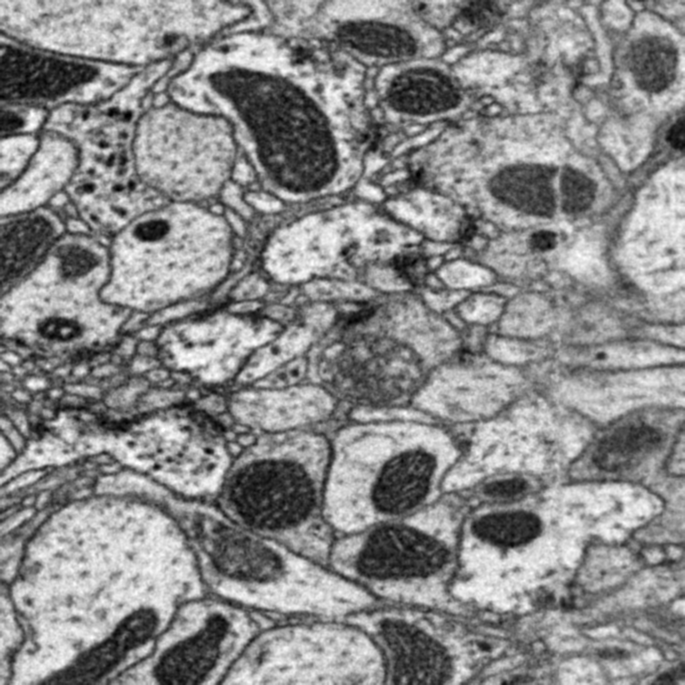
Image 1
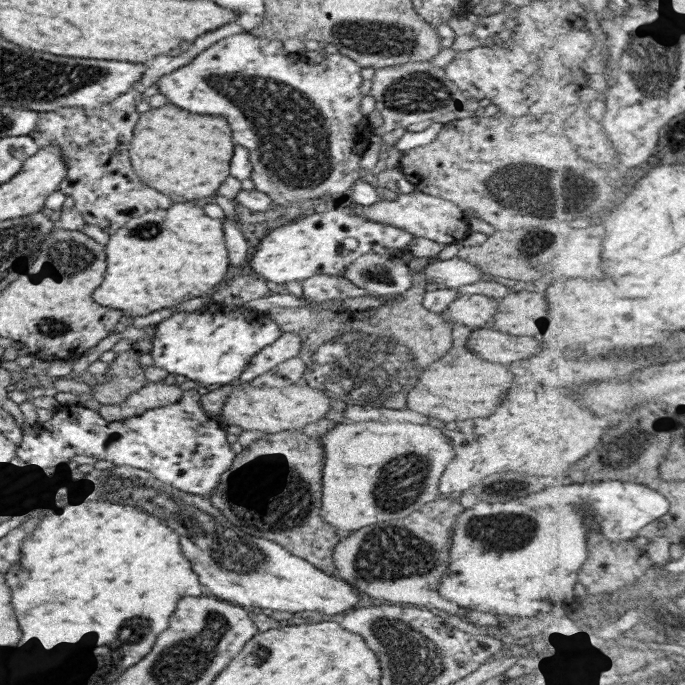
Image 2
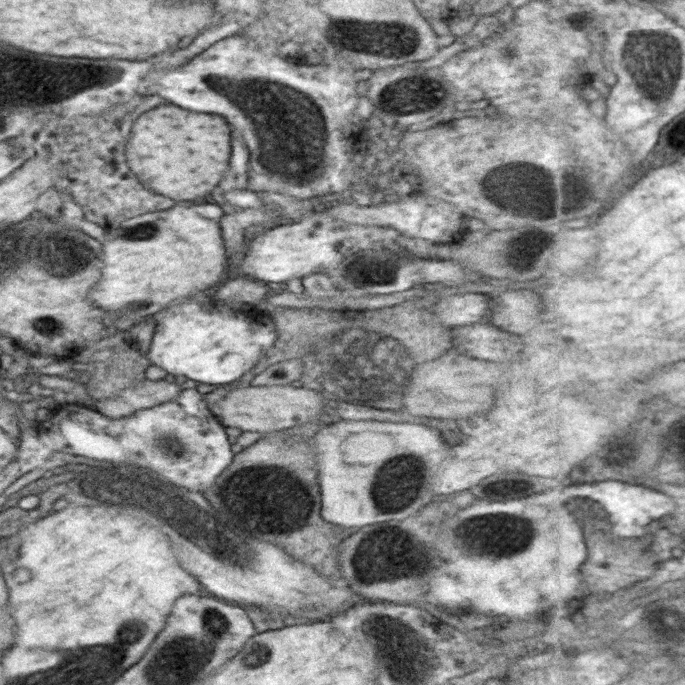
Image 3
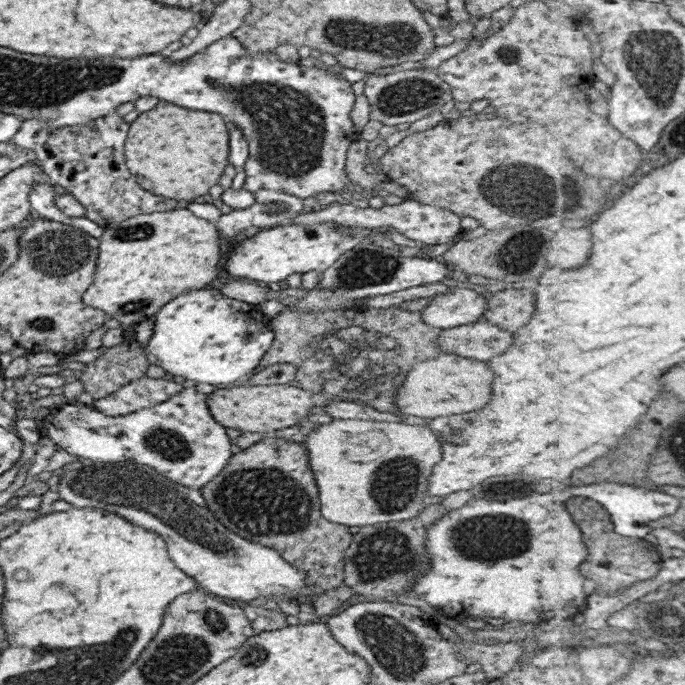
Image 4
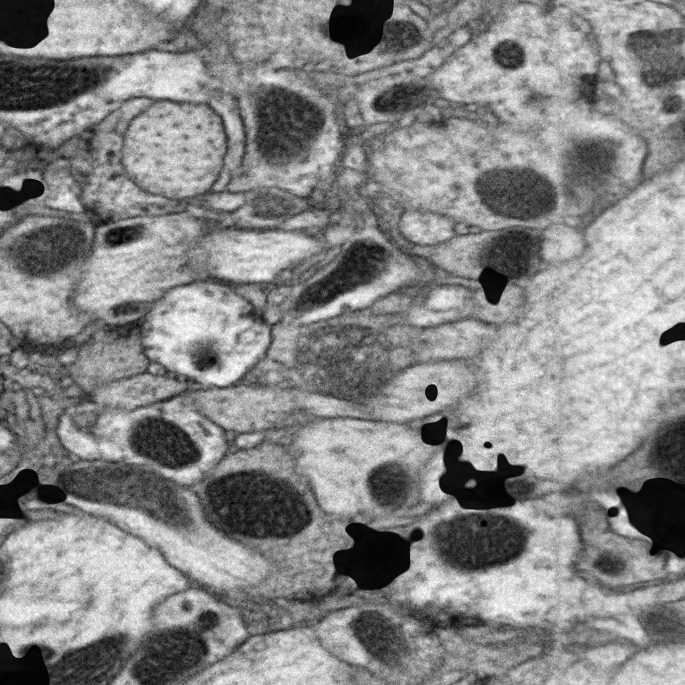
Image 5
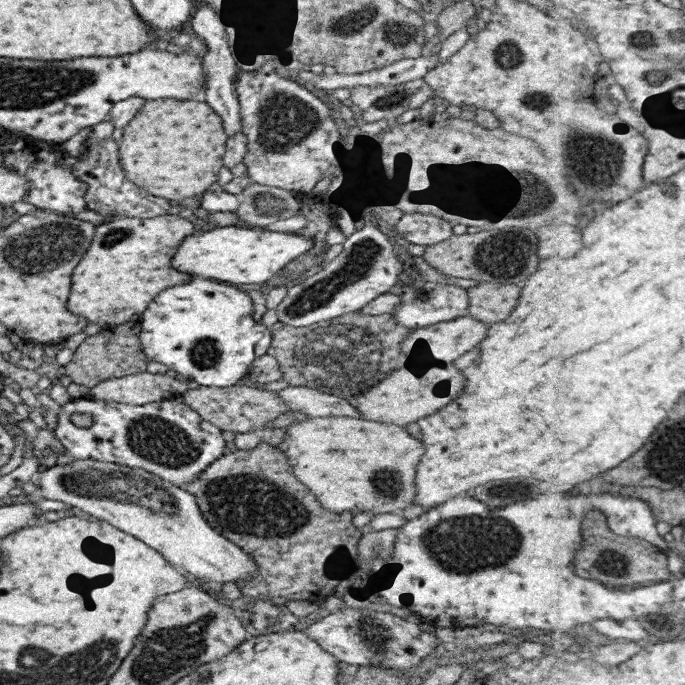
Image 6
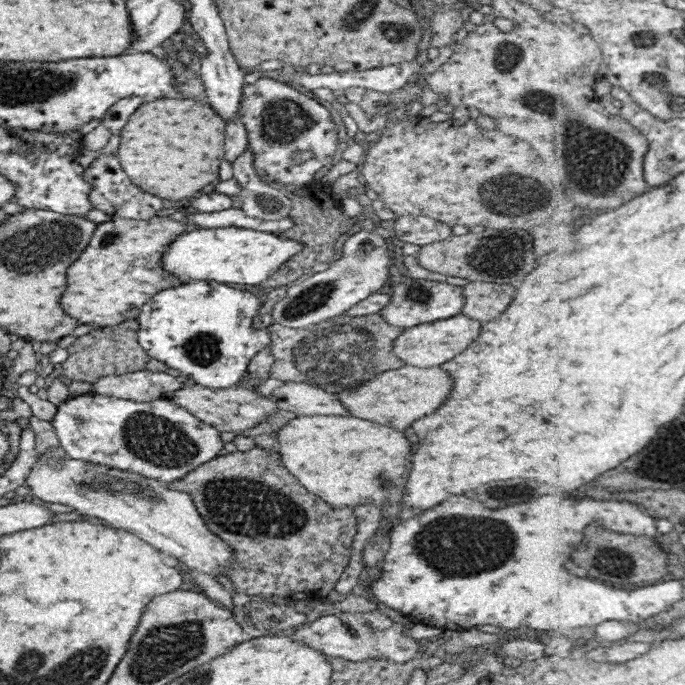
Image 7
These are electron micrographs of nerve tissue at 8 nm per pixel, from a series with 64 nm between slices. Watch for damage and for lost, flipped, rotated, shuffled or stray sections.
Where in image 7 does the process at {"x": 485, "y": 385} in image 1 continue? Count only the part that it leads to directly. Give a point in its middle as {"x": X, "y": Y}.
{"x": 398, "y": 398}

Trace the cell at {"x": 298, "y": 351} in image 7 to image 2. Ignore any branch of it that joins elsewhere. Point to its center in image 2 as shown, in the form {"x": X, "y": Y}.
{"x": 373, "y": 358}

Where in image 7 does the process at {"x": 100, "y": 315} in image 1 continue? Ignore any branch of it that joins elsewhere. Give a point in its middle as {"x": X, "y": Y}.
{"x": 23, "y": 269}

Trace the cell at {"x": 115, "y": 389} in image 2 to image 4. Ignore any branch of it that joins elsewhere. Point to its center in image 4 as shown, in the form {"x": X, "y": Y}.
{"x": 127, "y": 362}

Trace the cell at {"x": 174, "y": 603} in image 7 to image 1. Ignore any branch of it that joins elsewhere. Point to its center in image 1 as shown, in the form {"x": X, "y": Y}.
{"x": 177, "y": 683}

